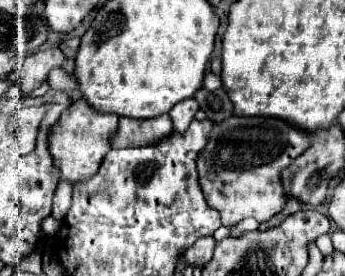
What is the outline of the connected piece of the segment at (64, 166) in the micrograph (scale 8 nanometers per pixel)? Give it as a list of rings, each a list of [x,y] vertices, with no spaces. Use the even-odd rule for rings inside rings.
[[[85,99],[73,103],[59,117],[59,121],[51,127],[51,133],[49,133],[49,153],[63,181],[69,181],[75,185],[95,175],[95,171],[99,169],[99,163],[103,161],[103,155],[111,149],[109,137],[115,131],[117,121],[119,121],[117,115],[93,111],[93,107],[87,105]]]

